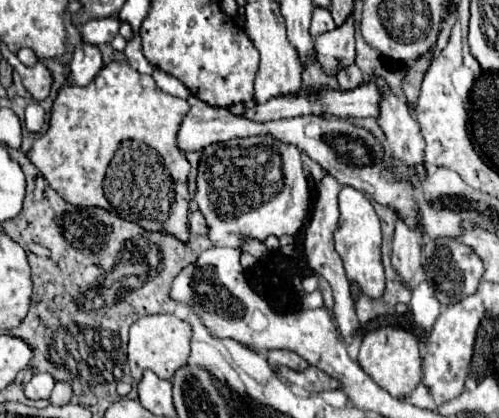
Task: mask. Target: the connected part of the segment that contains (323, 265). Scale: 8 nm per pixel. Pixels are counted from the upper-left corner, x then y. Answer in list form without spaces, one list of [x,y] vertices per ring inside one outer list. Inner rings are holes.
[[[325,174],[323,180],[321,180],[321,184],[319,184],[319,190],[317,190],[315,210],[313,210],[313,216],[311,216],[307,234],[305,234],[305,254],[307,254],[309,266],[315,272],[319,272],[321,276],[325,276],[329,280],[329,284],[333,286],[337,326],[341,330],[343,340],[351,342],[353,336],[355,336],[355,332],[357,332],[357,328],[359,328],[359,322],[357,322],[357,316],[355,316],[355,304],[353,304],[353,296],[351,296],[351,284],[349,284],[349,280],[345,276],[343,262],[341,262],[341,258],[339,258],[339,254],[335,252],[335,246],[333,246],[333,232],[335,232],[337,222],[339,222],[339,204],[337,204],[339,190],[341,190],[341,184],[337,182],[337,178],[331,176],[331,174]]]

